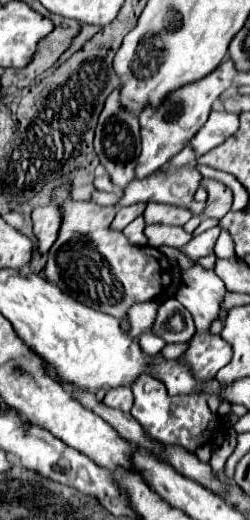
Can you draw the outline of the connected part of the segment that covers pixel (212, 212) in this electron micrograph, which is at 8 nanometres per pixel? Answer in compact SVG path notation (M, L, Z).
M203 180L201 184L205 184L207 194L209 194L207 196L207 206L203 210L203 218L221 220L231 210L231 204L233 204L231 190L225 184L215 182L215 180Z

